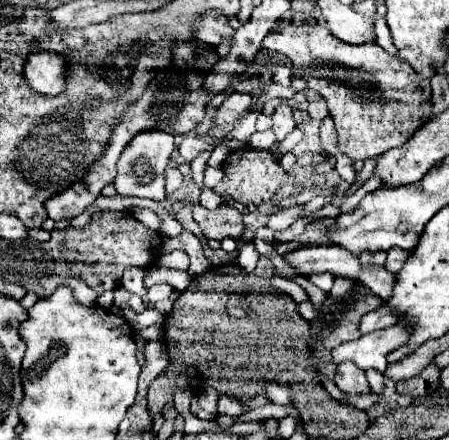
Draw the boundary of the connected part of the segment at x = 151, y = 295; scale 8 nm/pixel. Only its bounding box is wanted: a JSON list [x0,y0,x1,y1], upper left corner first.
[147,285,173,303]

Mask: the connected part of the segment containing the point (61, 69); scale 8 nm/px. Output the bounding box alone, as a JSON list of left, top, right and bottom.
[25,51,65,95]

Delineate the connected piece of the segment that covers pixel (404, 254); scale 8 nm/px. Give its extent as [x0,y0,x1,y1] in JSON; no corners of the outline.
[385,247,411,273]

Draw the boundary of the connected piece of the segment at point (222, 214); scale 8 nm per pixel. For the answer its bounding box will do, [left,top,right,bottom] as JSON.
[193,203,245,241]

